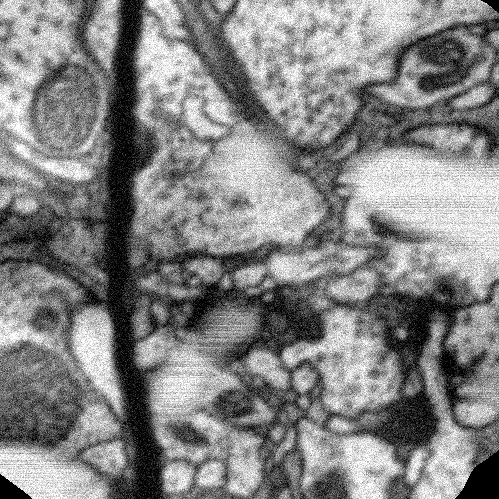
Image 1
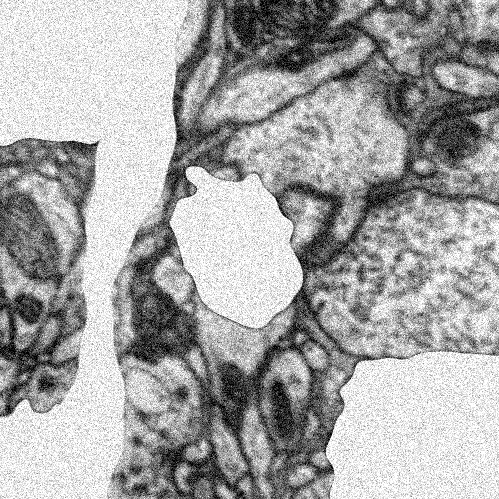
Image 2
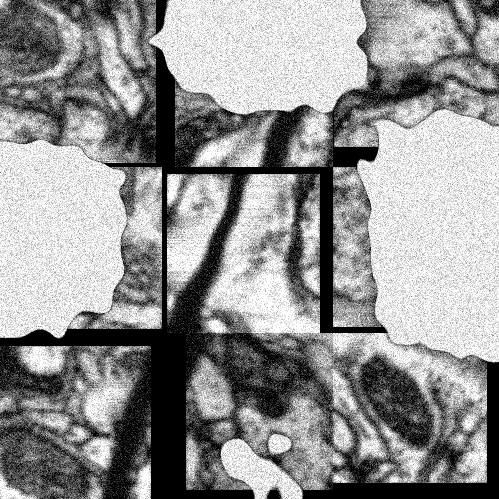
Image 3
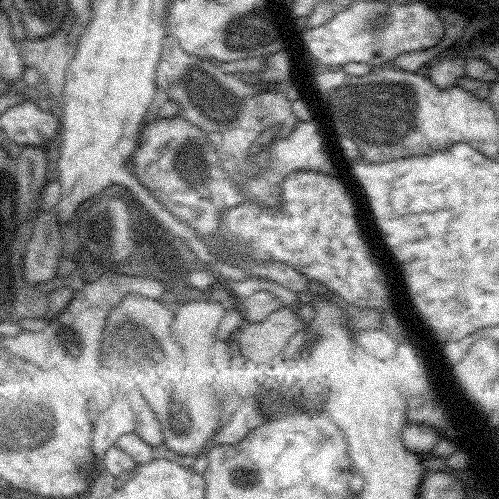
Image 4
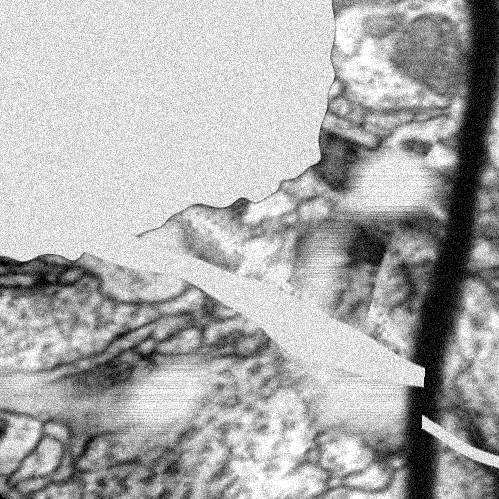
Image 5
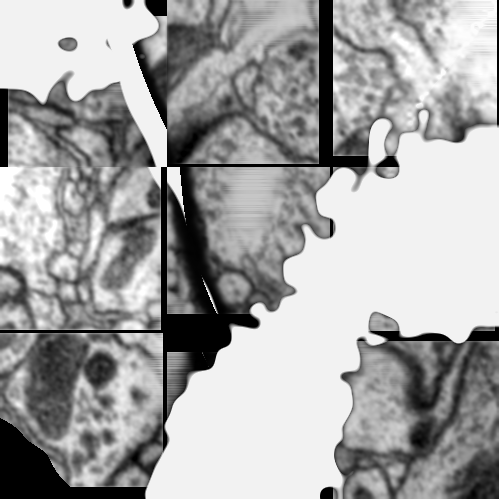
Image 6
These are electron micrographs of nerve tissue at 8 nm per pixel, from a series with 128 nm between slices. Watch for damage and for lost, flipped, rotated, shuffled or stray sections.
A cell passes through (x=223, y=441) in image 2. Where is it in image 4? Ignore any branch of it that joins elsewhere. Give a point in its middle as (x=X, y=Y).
(x=438, y=489)

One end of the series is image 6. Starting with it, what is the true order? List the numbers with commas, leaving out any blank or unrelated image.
6, 5, 4, 2, 3, 1

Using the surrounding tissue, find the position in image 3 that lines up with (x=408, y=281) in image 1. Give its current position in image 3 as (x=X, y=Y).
(x=344, y=436)

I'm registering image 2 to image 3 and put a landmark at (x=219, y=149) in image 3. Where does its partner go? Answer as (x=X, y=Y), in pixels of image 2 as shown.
(x=265, y=94)

